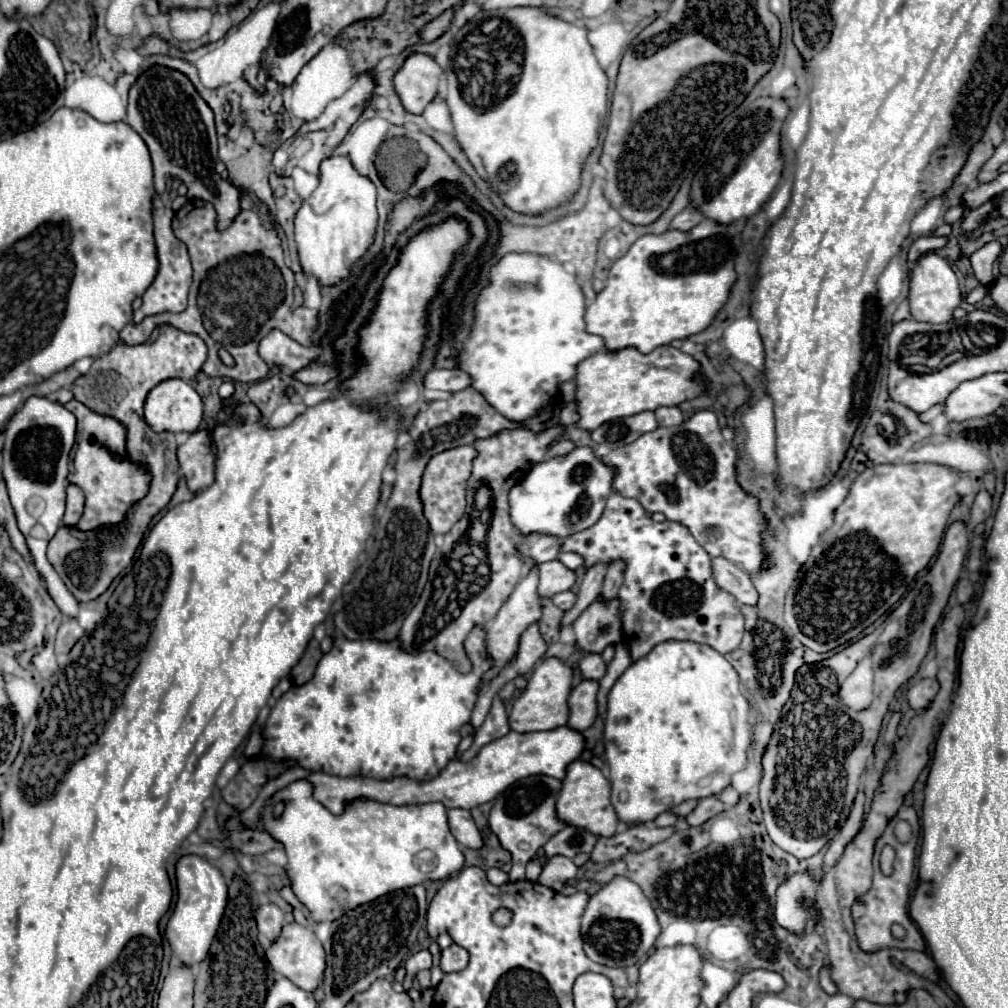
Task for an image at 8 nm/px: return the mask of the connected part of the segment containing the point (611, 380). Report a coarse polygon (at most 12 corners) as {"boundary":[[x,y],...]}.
{"boundary":[[673,346],[577,366],[577,426],[679,406],[707,390]]}

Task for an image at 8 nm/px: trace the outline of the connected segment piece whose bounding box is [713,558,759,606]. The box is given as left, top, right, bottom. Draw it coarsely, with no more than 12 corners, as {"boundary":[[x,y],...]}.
{"boundary":[[713,558],[715,582],[739,604],[755,606],[759,594],[739,566]]}

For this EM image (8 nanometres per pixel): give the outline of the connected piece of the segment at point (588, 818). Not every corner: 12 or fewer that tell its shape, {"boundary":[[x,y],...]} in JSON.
{"boundary":[[583,760],[567,768],[557,800],[565,824],[613,836],[609,780]]}

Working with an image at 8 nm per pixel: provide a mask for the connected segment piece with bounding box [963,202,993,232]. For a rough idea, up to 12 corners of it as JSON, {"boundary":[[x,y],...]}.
{"boundary":[[991,202],[965,214],[963,228],[977,230],[987,222]]}

